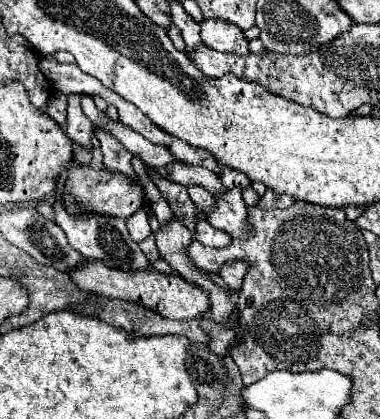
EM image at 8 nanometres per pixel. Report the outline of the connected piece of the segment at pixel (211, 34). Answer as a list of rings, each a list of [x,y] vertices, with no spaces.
[[[205,19],[201,23],[201,33],[203,41],[207,47],[223,53],[237,53],[237,55],[247,55],[247,39],[243,37],[243,31],[227,21],[215,21],[215,19]]]

